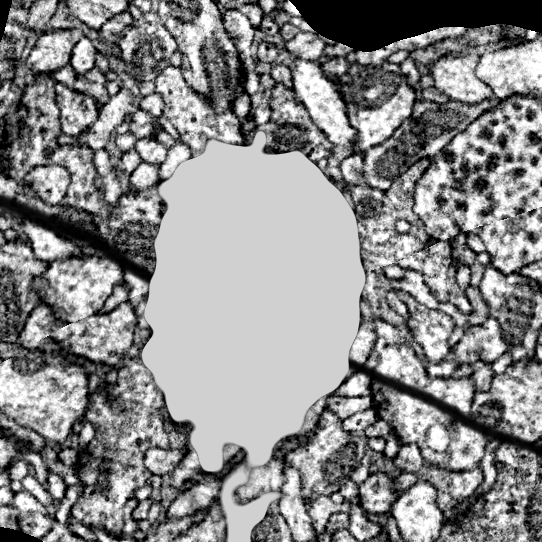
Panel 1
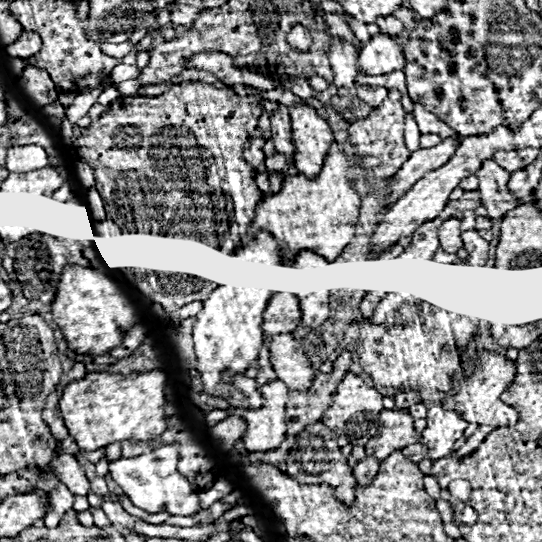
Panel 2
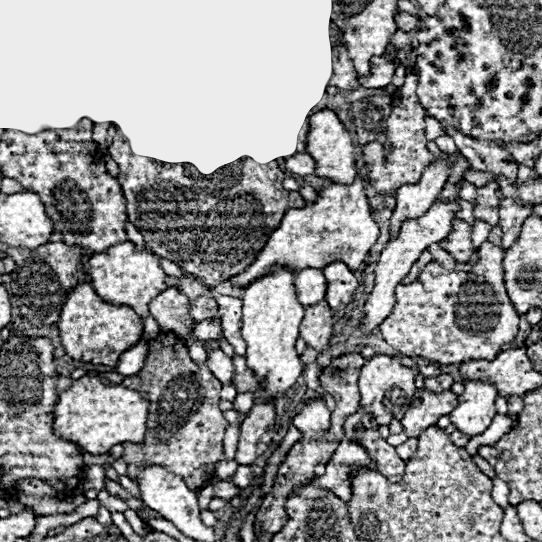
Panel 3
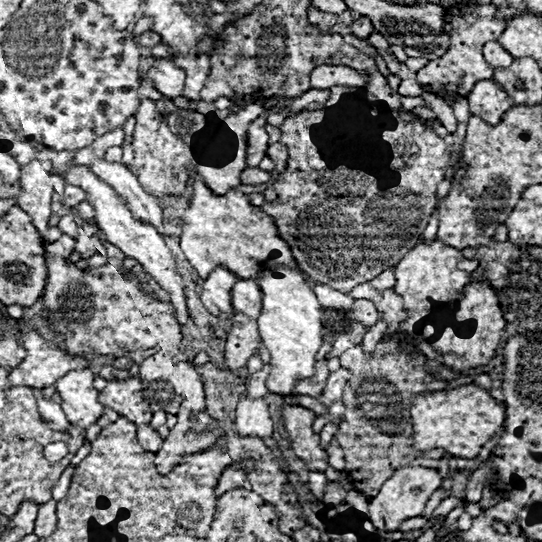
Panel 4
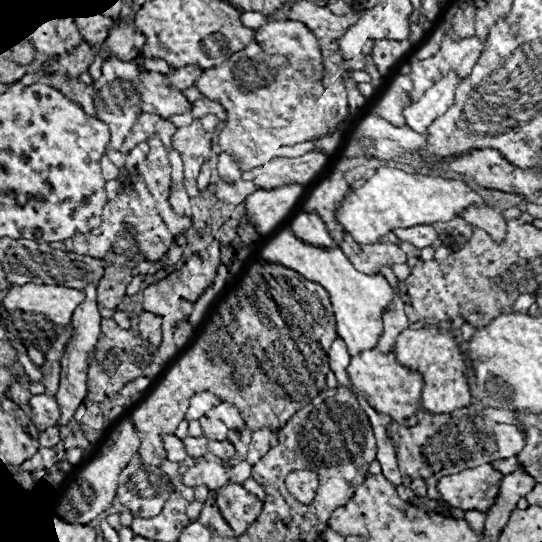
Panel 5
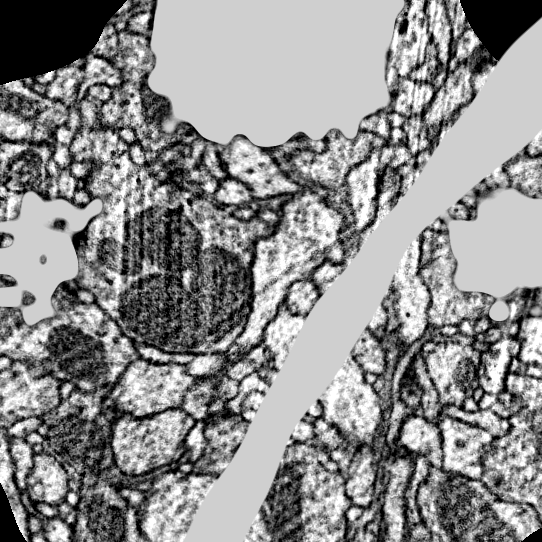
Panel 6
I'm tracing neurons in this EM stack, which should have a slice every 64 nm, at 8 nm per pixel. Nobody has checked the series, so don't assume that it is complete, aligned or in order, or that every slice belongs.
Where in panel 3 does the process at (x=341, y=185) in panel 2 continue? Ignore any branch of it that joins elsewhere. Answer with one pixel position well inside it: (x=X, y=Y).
(x=340, y=225)

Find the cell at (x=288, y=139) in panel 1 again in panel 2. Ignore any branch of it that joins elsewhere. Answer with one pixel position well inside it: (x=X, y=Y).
(x=254, y=23)

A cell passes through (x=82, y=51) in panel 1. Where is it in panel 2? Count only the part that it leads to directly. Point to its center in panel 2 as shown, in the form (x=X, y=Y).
(x=28, y=45)

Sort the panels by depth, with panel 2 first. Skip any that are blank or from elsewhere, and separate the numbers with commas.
2, 4, 3, 6, 5, 1

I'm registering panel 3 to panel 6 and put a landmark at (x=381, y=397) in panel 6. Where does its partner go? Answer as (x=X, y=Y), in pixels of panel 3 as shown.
(x=303, y=373)

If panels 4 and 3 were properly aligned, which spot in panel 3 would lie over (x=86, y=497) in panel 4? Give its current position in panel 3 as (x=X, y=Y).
(x=472, y=501)

